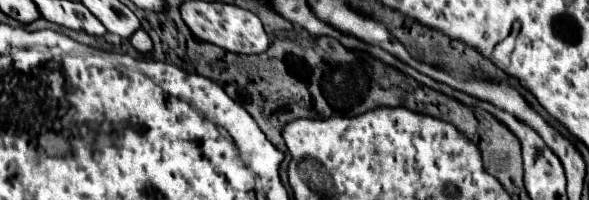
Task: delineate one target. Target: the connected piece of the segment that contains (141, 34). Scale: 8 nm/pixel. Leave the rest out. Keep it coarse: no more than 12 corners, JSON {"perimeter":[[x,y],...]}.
{"perimeter":[[144,30],[130,38],[138,52],[150,52],[152,40]]}

